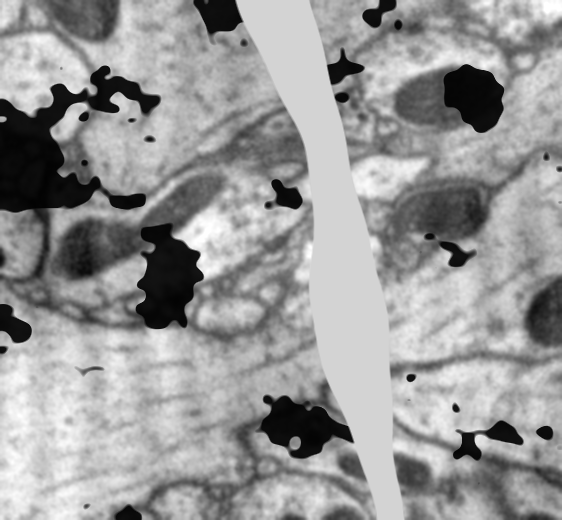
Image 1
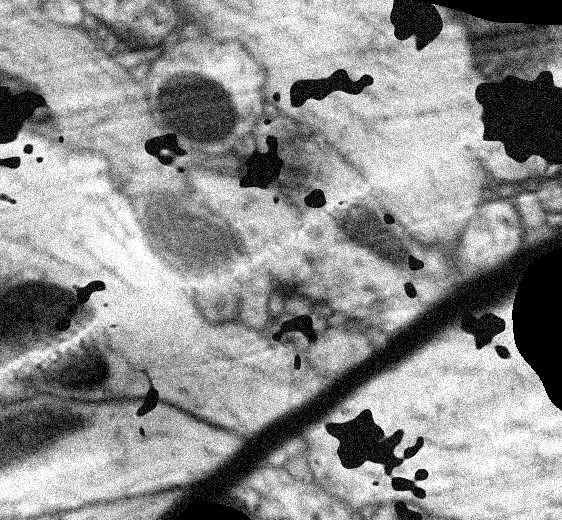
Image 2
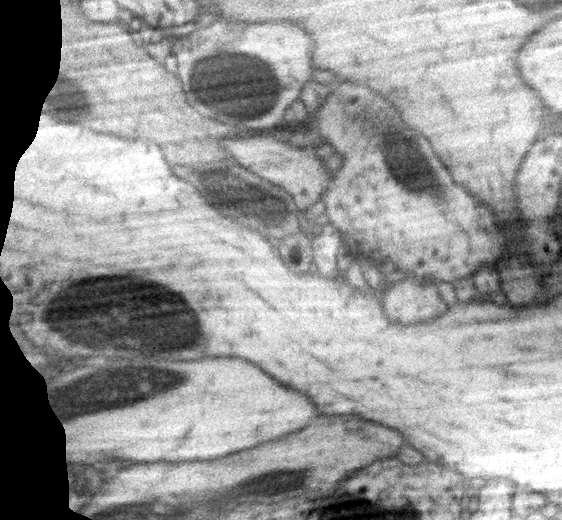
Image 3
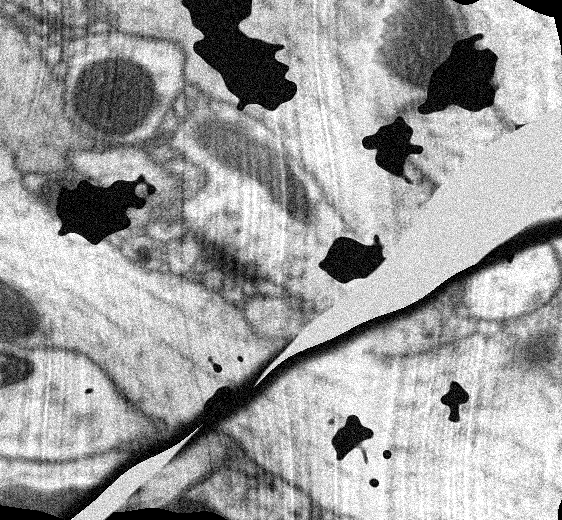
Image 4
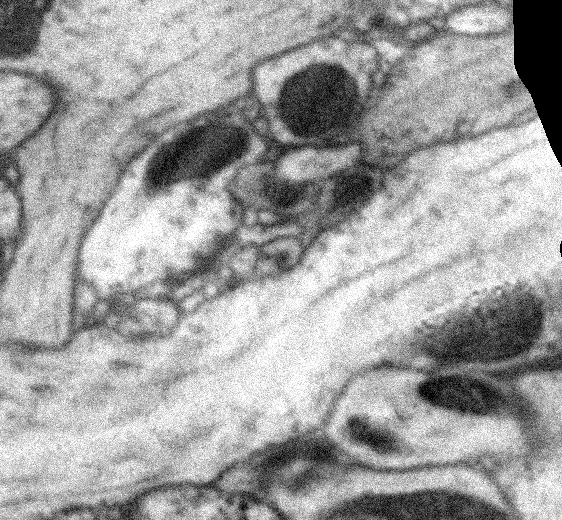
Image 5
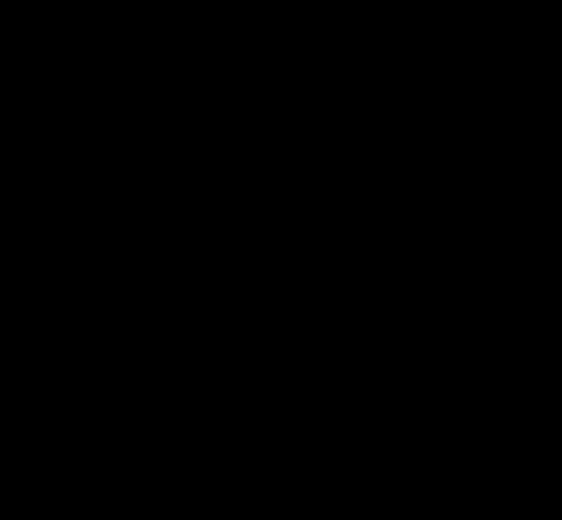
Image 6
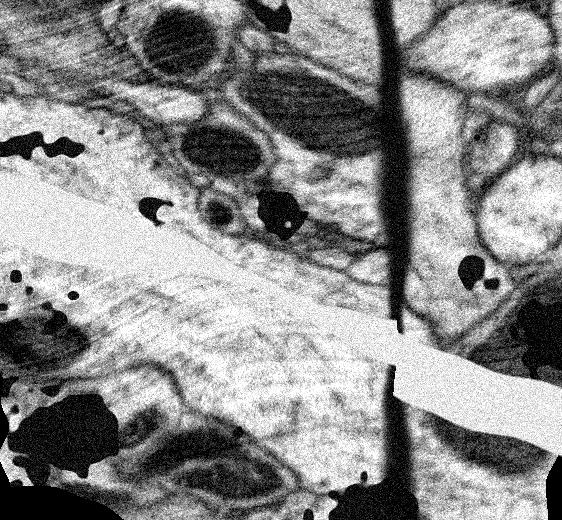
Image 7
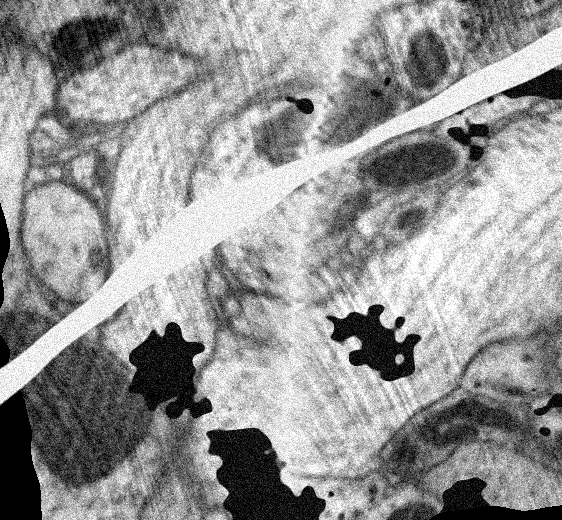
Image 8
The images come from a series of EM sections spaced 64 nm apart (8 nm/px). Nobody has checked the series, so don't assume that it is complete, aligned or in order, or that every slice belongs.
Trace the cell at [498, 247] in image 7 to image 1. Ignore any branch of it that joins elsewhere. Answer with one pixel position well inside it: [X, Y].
[5, 238]

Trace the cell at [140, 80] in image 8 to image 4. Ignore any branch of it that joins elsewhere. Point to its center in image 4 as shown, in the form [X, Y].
[454, 145]

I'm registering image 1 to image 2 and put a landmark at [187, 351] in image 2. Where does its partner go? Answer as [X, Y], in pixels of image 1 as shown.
[443, 295]

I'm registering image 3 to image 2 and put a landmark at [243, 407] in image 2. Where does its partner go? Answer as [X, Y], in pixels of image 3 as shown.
[315, 361]

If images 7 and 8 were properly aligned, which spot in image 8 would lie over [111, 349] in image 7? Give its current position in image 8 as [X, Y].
[526, 307]

